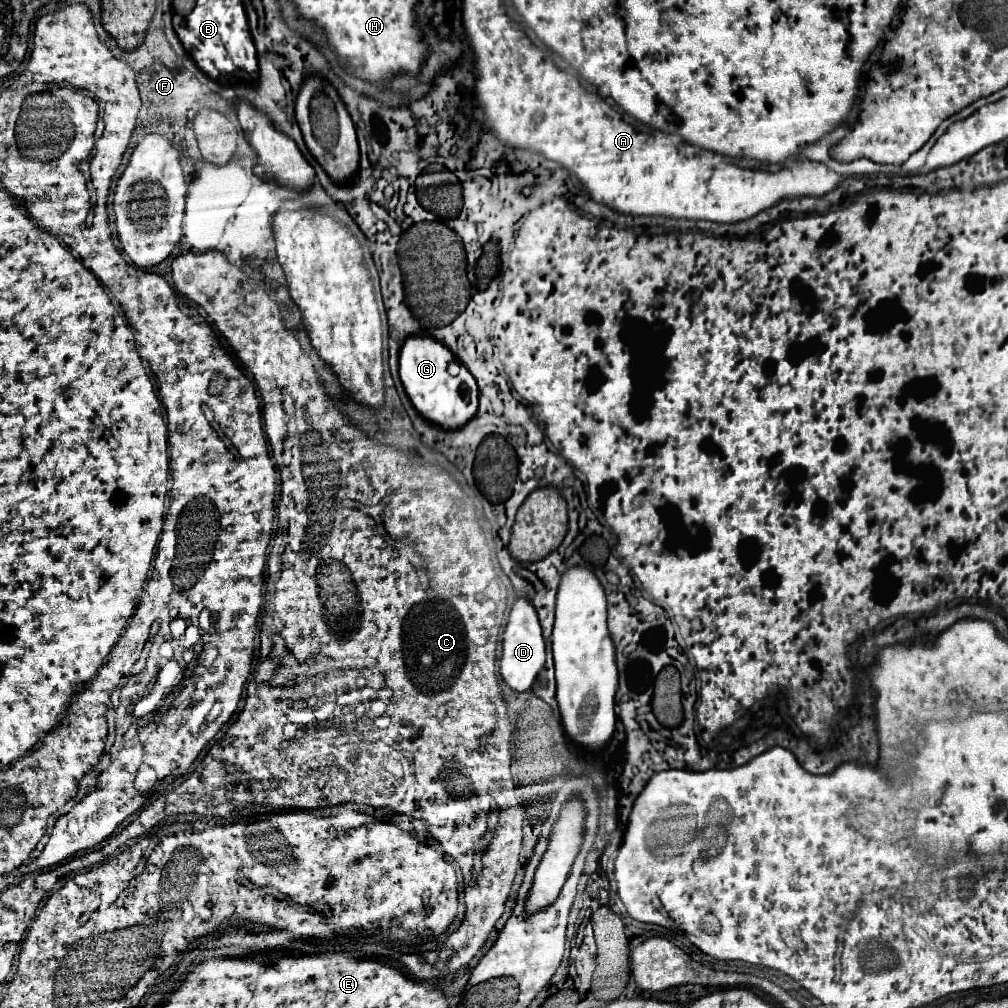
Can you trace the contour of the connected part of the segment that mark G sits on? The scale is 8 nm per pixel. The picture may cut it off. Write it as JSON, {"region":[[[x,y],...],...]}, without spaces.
{"region":[[[409,335],[399,353],[399,375],[415,409],[431,423],[445,429],[465,425],[477,411],[477,383],[465,365],[461,365],[461,379],[447,373],[447,363],[453,357],[443,341],[427,335]]]}

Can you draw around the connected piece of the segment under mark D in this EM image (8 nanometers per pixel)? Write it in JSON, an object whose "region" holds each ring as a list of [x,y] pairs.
{"region":[[[517,597],[509,615],[509,629],[503,633],[503,657],[501,657],[501,677],[515,691],[531,689],[537,673],[545,665],[545,641],[541,635],[541,625],[537,611],[529,597]]]}

